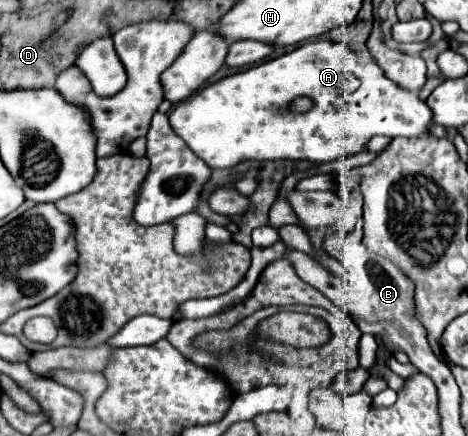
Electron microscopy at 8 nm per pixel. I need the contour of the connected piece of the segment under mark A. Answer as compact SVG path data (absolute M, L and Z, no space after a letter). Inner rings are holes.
M316 41L206 85L170 111L170 125L212 169L230 169L242 161L338 161L366 151L366 143L376 135L420 137L430 129L432 123L430 109L424 105L424 101L420 101L416 93L406 91L390 81L368 53L354 53L336 41ZM302 95L314 101L314 107L308 113L284 111L284 107Z

